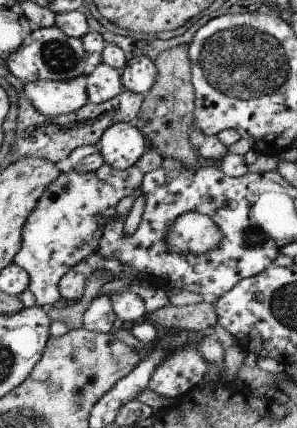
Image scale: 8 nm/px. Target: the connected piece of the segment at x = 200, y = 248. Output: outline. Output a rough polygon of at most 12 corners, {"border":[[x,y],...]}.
{"border":[[180,215],[167,232],[169,251],[204,254],[221,232],[209,218]]}

